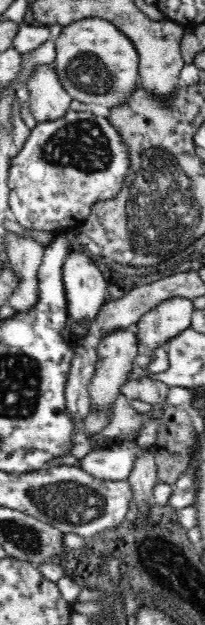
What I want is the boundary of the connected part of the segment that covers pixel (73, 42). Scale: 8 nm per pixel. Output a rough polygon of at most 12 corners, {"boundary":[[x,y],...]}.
{"boundary":[[111,22],[65,24],[51,66],[71,99],[103,112],[139,79]]}

